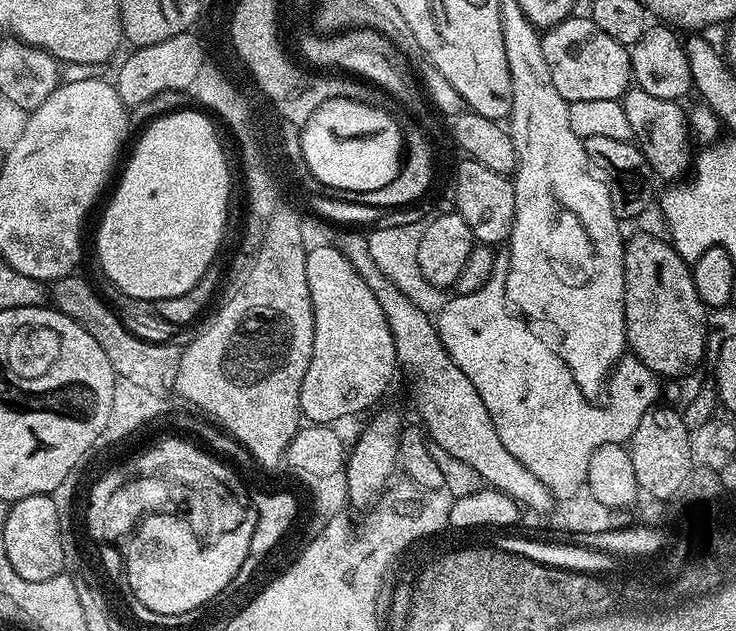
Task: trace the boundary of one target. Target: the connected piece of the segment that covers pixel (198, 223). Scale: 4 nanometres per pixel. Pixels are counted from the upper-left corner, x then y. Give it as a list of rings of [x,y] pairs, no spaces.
[[[177,110],[177,111],[169,111],[167,114],[158,115],[149,123],[149,128],[145,130],[144,133],[140,136],[140,141],[136,144],[136,149],[132,152],[132,157],[128,160],[128,165],[124,168],[124,173],[120,176],[120,185],[116,188],[116,193],[112,196],[112,201],[108,204],[108,209],[104,212],[104,217],[100,220],[100,229],[96,232],[96,256],[100,259],[100,268],[105,272],[106,275],[109,276],[110,279],[116,283],[115,287],[119,289],[121,292],[125,292],[128,296],[133,296],[134,298],[138,298],[139,300],[150,300],[150,301],[158,301],[162,298],[174,298],[178,294],[186,294],[186,290],[190,290],[190,286],[194,286],[194,282],[198,282],[198,278],[202,278],[202,274],[206,274],[206,270],[208,268],[213,267],[214,261],[212,259],[216,256],[216,251],[220,248],[220,243],[224,240],[224,227],[228,224],[228,195],[234,192],[233,187],[233,177],[231,175],[228,176],[228,164],[230,168],[230,160],[224,157],[224,148],[220,145],[220,140],[216,137],[216,128],[211,124],[210,121],[207,120],[206,117],[203,116],[205,113],[203,111],[200,112],[186,112],[187,110]]]

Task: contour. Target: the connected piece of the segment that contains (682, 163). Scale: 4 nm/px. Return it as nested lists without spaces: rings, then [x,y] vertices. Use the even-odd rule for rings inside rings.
[[[635,86],[629,87],[622,97],[626,122],[630,122],[632,140],[646,158],[653,173],[666,180],[676,182],[681,179],[684,171],[690,168],[688,156],[688,140],[690,141],[690,120],[680,109],[681,105],[674,100],[654,98],[654,94],[646,94],[646,90]]]

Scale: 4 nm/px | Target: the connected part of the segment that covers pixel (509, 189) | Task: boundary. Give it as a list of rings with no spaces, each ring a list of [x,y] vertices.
[[[461,159],[456,168],[456,181],[452,184],[452,192],[456,195],[455,211],[470,226],[473,241],[489,246],[500,246],[507,241],[512,232],[514,222],[514,186],[509,177],[490,170],[490,166],[482,166],[482,162]]]

